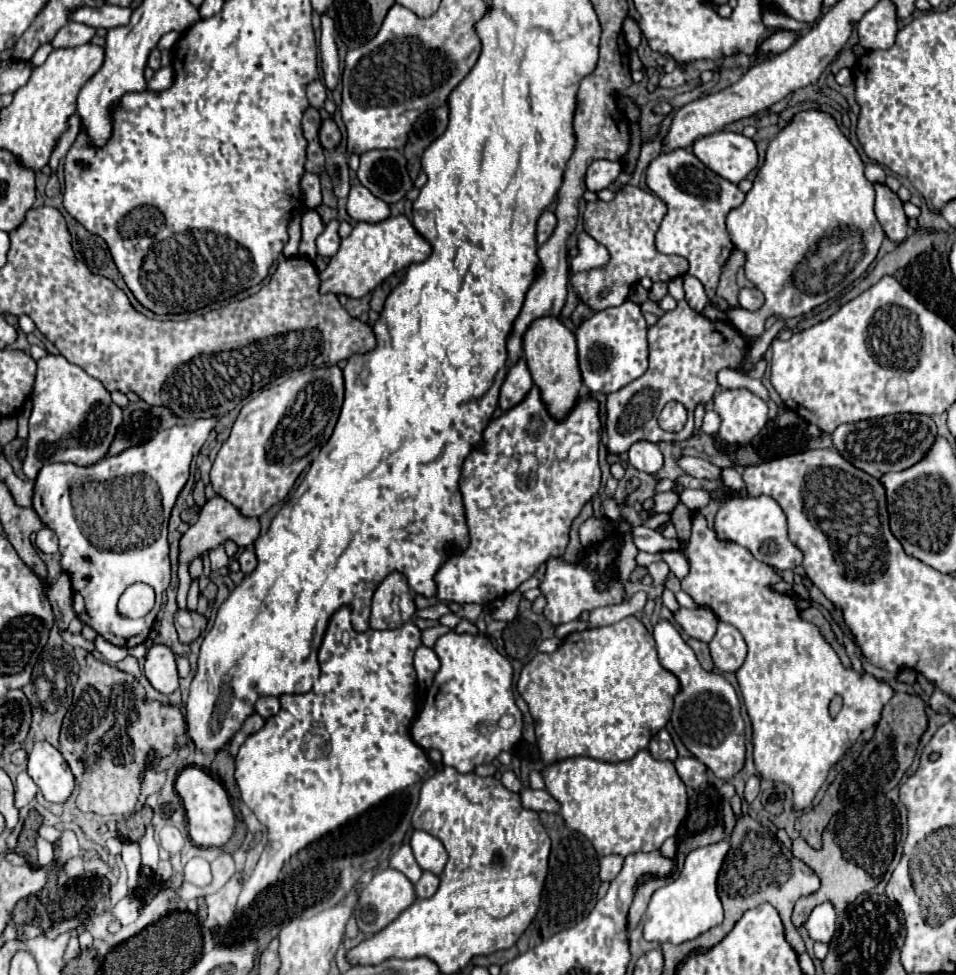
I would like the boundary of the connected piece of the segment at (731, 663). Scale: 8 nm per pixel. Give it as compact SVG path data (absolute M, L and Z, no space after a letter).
M719 622L717 634L709 642L709 648L715 668L719 668L721 672L735 672L745 662L747 656L741 632L727 622Z

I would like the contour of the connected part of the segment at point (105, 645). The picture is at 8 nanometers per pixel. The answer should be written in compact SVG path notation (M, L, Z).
M101 636L97 638L95 648L97 648L97 652L99 652L107 662L113 662L113 664L117 664L117 662L121 662L121 660L127 658L127 648L113 646L113 644L109 644L107 640L103 640Z

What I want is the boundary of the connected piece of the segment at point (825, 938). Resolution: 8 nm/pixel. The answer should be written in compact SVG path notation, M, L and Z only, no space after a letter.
M829 902L815 906L805 922L805 930L813 942L829 942L835 934L835 908Z

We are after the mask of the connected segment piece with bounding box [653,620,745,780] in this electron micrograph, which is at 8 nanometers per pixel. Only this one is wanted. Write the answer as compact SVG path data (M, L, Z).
M659 620L653 626L657 652L663 668L673 672L681 682L681 692L675 698L671 724L679 734L685 748L701 760L717 778L729 780L741 768L745 760L745 724L739 712L739 698L735 688L719 674L707 672L695 658L695 652L681 638L679 630L669 620Z

